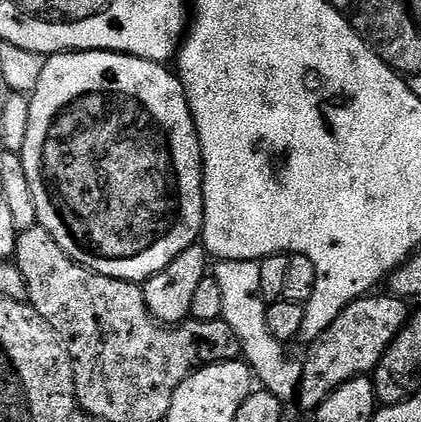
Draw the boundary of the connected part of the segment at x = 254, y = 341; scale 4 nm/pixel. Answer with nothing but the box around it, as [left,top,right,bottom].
[212,260,302,402]

